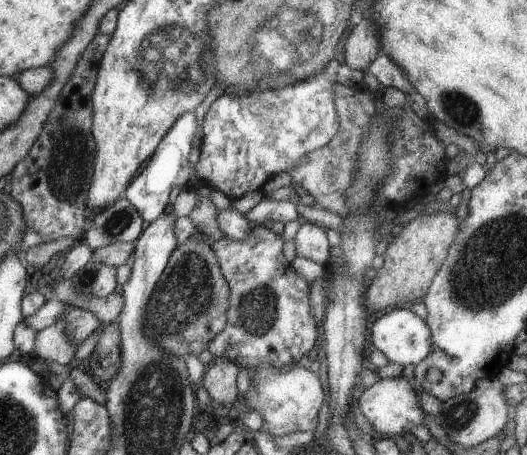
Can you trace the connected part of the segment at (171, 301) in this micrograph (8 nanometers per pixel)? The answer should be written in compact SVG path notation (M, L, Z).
M193 234L185 242L178 242L175 250L171 252L171 256L145 304L143 334L147 336L149 342L161 346L167 354L173 354L177 358L184 358L184 355L187 354L198 356L202 350L207 349L207 344L213 340L213 336L225 328L227 308L229 308L227 281L219 270L213 250L204 244L197 234Z

